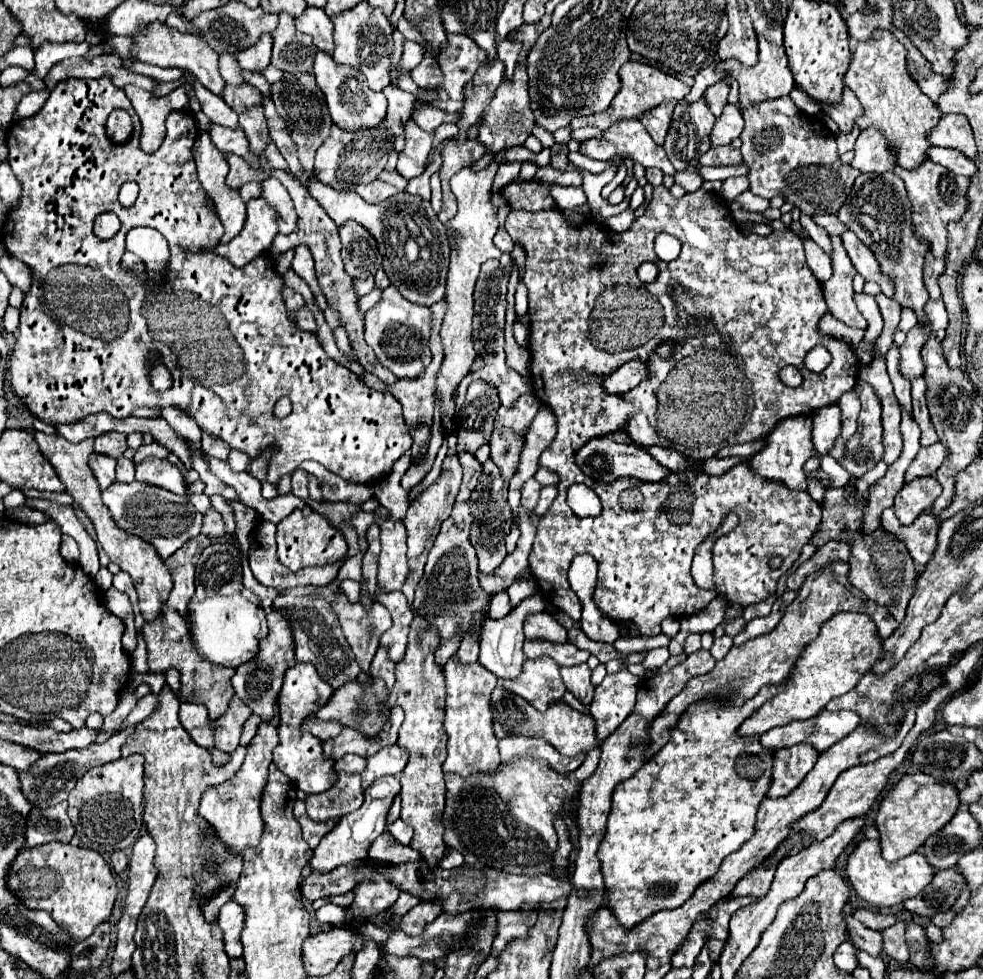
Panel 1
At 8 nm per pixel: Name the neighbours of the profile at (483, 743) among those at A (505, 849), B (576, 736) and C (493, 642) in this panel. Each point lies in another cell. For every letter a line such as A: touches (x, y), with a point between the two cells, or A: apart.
A: touches (472, 773)
B: touches (492, 713)
C: touches (488, 670)

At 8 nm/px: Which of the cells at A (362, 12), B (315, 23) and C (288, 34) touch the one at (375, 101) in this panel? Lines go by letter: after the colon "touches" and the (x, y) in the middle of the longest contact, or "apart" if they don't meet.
A: touches (357, 71)
B: touches (324, 51)
C: touches (313, 60)

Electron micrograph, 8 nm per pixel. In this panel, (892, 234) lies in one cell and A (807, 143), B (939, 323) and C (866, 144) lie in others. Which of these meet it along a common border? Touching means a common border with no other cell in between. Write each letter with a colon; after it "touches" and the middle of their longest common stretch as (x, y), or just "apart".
A: touches (849, 192)
B: touches (924, 311)
C: touches (876, 173)

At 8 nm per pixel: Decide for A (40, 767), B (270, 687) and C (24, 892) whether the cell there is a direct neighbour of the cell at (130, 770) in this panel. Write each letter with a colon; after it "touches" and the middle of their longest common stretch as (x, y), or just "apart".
A: touches (88, 770)
B: apart
C: touches (94, 850)

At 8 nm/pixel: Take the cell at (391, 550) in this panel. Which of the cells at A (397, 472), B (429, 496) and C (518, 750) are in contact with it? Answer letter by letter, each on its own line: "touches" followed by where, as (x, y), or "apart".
A: touches (394, 519)
B: touches (406, 553)
C: apart

